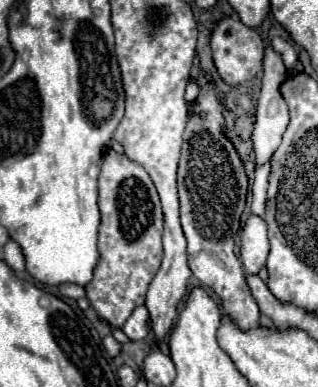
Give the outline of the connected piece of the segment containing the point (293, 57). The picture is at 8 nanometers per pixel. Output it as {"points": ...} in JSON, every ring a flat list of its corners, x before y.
{"points":[[275,37,271,41,271,47,281,55,281,59,283,59,283,63,285,63,287,69,295,67,295,63,297,63,297,51,295,51,295,47,289,41,285,41,281,37]]}

